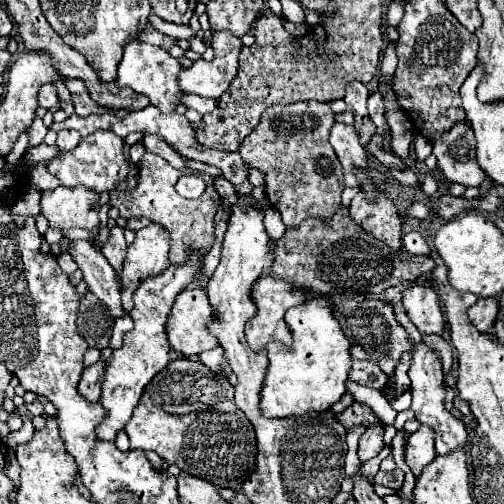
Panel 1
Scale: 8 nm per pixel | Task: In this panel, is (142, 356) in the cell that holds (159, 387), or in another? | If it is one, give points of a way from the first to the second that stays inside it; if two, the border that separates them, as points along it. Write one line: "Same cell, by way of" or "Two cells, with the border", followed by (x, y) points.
Two cells, with the border (124, 430), (125, 425), (133, 416), (135, 407), (139, 404), (144, 388), (172, 360)

